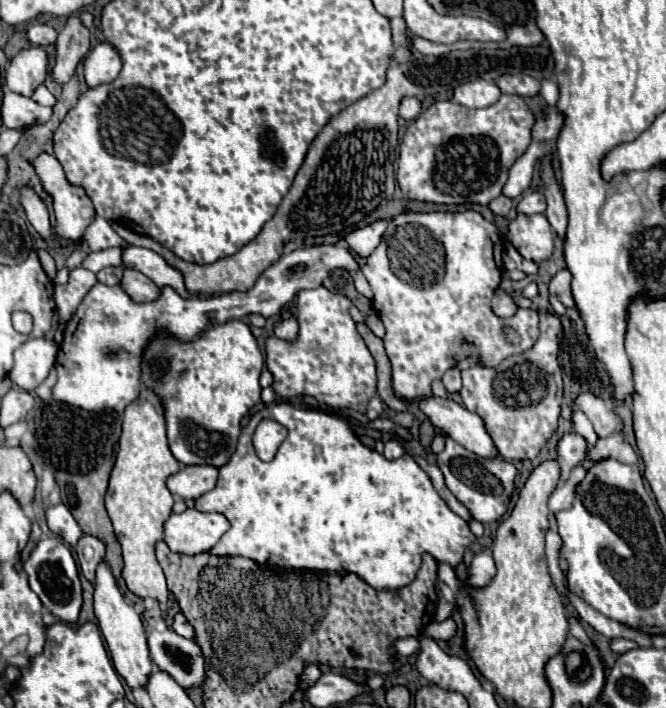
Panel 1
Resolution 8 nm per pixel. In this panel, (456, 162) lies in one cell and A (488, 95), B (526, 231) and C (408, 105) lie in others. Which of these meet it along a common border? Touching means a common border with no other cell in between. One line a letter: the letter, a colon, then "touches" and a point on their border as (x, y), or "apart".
A: touches (474, 107)
B: apart
C: touches (418, 116)

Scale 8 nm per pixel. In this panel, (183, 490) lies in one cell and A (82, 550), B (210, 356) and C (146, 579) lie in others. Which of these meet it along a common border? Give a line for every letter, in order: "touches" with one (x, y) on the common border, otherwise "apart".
A: apart
B: touches (200, 464)
C: touches (167, 479)

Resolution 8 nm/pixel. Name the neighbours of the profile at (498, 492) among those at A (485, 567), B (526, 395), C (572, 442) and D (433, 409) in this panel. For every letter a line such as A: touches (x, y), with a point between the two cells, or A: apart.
A: apart
B: touches (504, 459)
C: apart
D: touches (470, 450)

